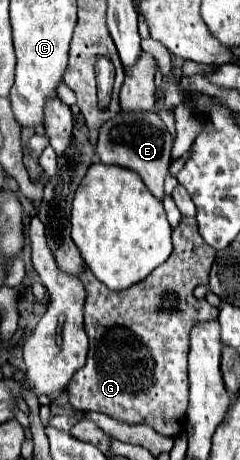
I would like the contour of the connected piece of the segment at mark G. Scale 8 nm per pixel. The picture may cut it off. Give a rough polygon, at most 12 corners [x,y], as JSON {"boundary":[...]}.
{"boundary":[[196,219],[142,283],[88,267],[76,411],[176,437],[188,407],[192,295],[216,253]]}

